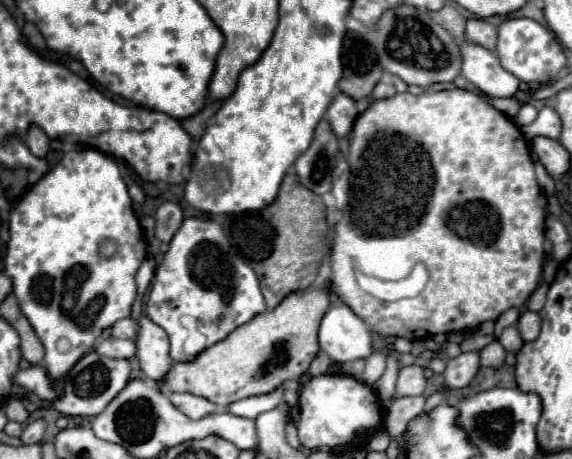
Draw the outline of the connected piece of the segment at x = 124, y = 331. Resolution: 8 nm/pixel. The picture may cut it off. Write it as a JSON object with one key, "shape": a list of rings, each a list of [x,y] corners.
{"shape":[[[130,317],[120,319],[110,327],[110,331],[112,331],[112,337],[118,337],[118,339],[134,339],[136,337],[136,321]]]}

